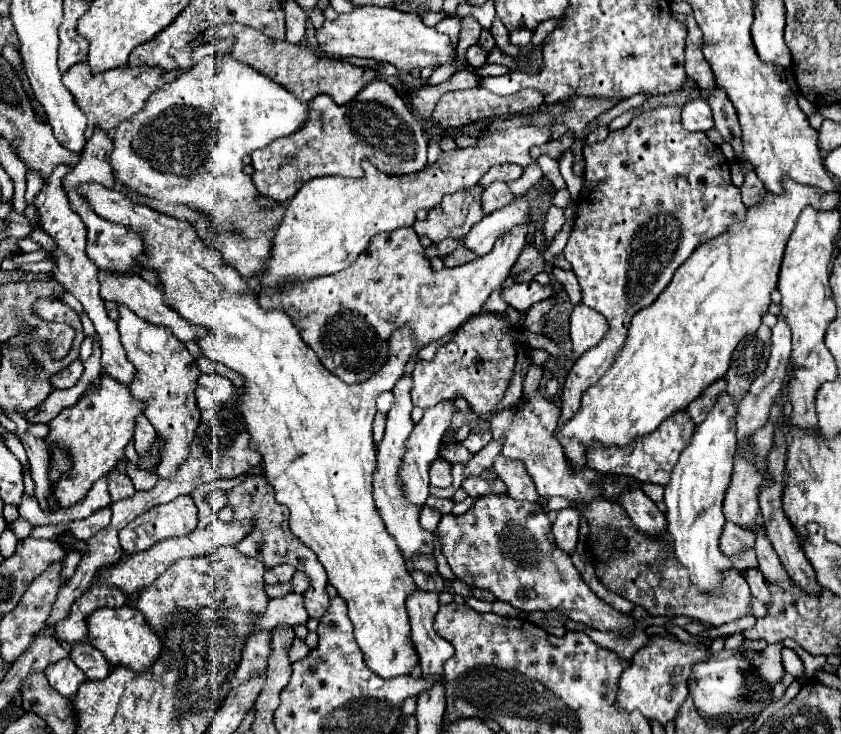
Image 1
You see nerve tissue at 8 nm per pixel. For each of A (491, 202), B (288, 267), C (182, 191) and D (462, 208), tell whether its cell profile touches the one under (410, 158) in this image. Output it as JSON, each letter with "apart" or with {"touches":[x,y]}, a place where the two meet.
{"A":"apart","B":{"touches":[356,177]},"C":{"touches":[287,135]},"D":"apart"}

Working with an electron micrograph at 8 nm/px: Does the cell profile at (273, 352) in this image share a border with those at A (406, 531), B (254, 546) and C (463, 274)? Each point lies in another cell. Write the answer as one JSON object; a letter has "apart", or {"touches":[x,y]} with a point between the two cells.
{"A":{"touches":[380,514]},"B":{"touches":[292,531]},"C":{"touches":[318,356]}}

